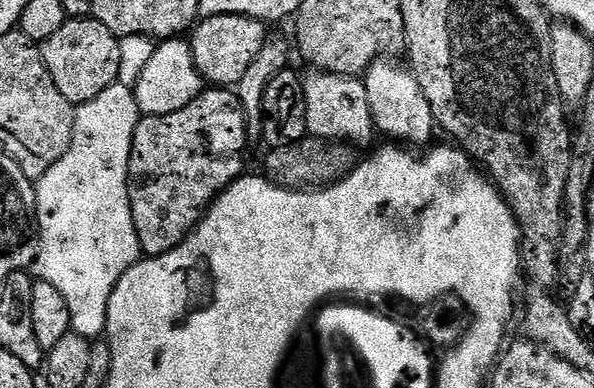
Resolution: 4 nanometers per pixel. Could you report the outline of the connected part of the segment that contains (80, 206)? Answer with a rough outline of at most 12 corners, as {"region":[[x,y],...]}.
{"region":[[116,81],[75,109],[36,181],[33,277],[81,338],[106,333],[143,257],[130,207],[140,121]]}

